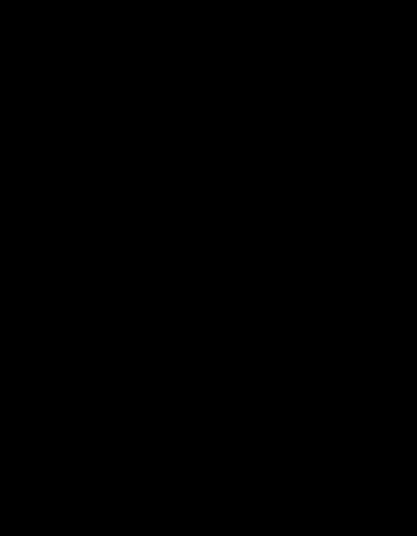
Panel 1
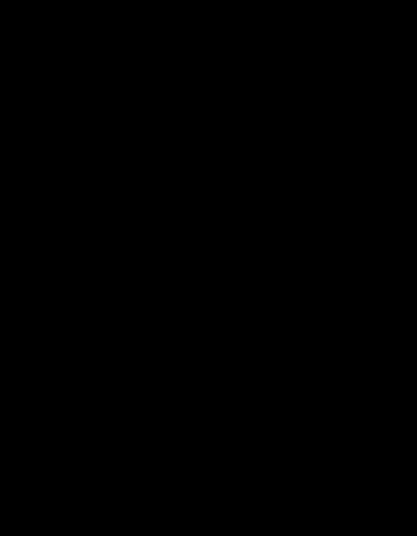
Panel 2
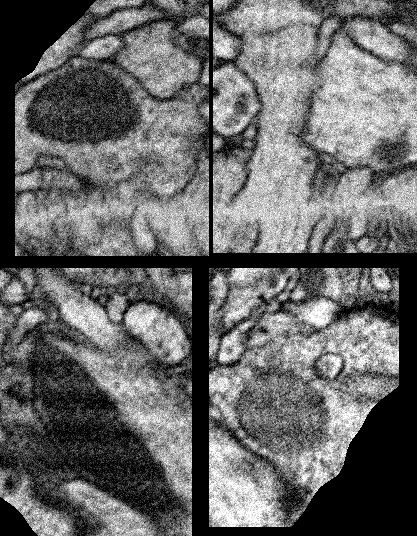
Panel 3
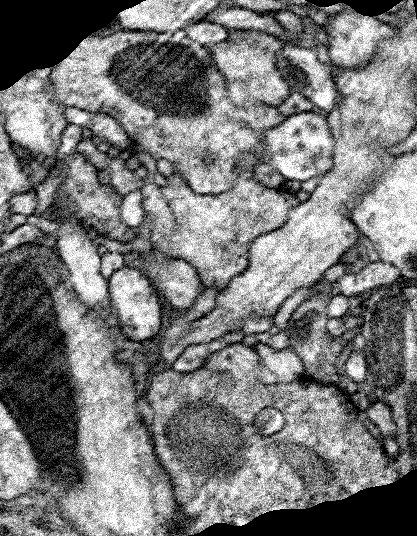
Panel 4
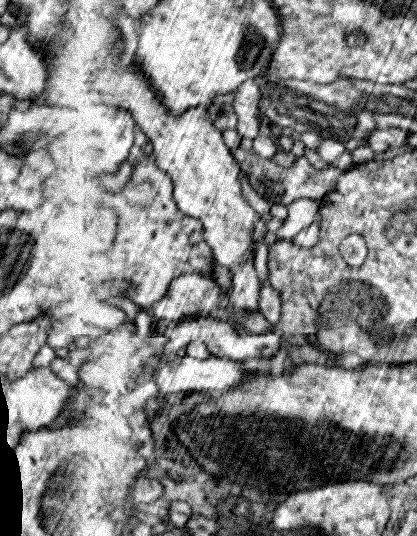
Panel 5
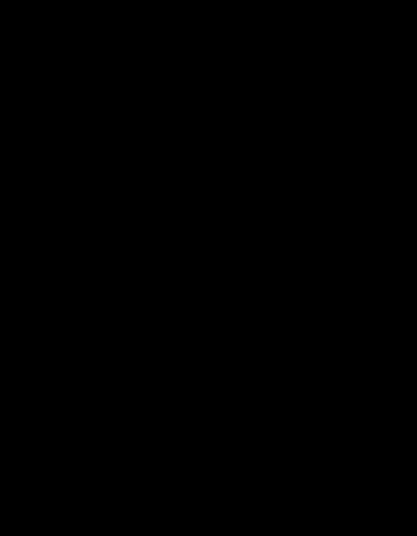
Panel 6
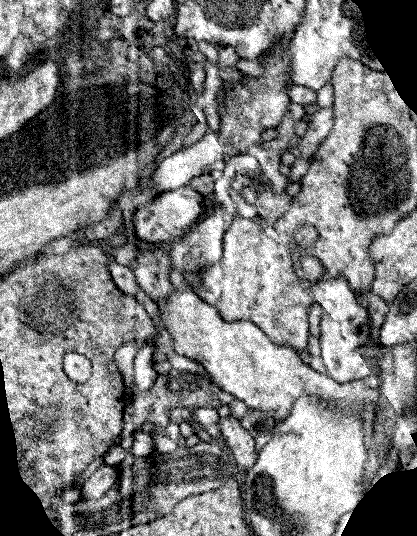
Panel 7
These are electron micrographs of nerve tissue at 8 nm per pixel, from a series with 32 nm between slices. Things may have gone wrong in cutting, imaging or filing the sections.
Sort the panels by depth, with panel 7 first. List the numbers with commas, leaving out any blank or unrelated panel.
7, 5, 4, 3

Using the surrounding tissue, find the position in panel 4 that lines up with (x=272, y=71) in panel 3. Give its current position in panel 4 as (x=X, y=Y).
(x=357, y=141)

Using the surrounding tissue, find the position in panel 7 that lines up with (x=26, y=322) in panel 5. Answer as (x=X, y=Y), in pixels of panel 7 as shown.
(x=321, y=141)

